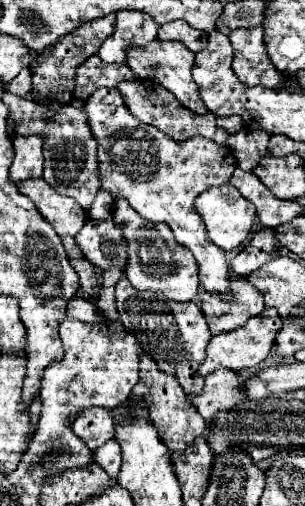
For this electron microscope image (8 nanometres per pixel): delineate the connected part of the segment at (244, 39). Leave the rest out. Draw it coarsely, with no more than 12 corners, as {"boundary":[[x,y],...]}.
{"boundary":[[262,26],[236,30],[232,70],[246,86],[284,88]]}

